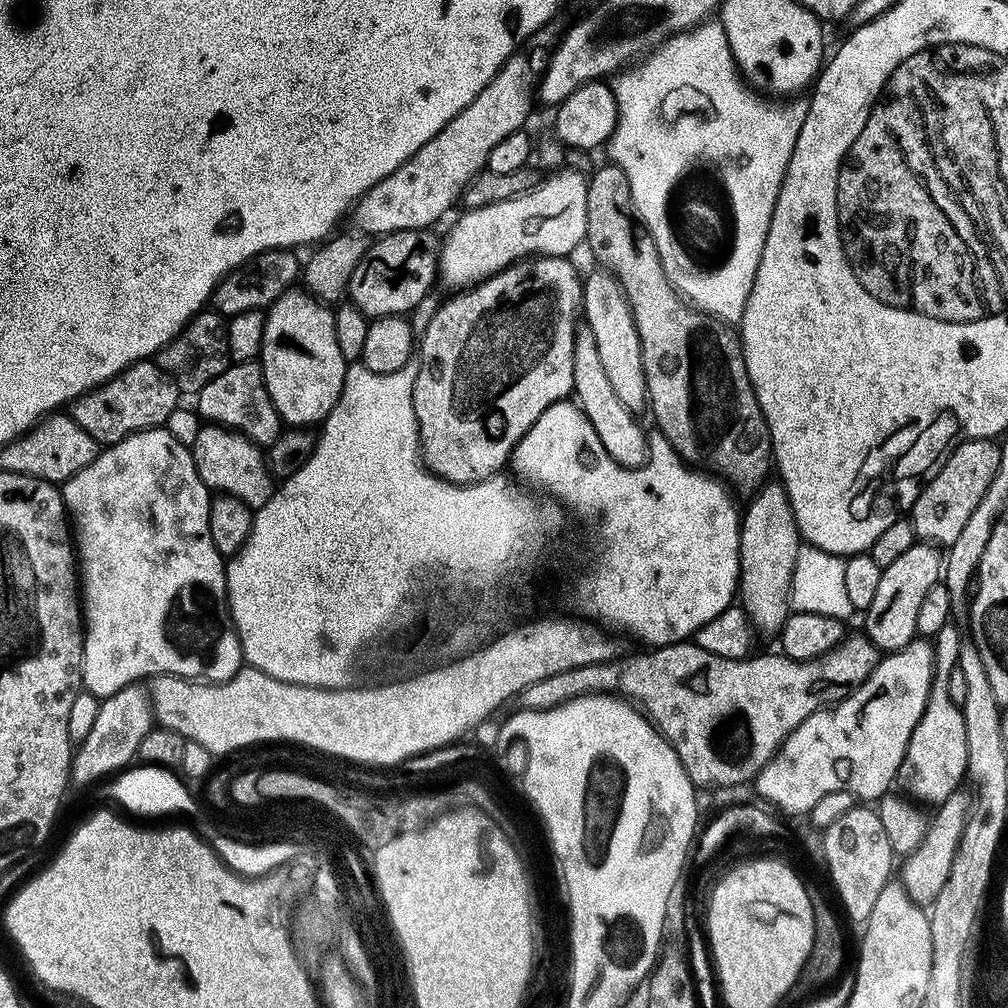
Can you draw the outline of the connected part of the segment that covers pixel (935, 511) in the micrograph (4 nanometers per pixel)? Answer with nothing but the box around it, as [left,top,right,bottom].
[910,439,1000,546]

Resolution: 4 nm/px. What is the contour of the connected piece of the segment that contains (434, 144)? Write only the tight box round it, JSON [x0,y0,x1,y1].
[351,54,538,236]

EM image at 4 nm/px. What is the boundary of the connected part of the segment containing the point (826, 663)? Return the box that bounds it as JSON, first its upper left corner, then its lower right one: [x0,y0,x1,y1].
[522,635,878,789]

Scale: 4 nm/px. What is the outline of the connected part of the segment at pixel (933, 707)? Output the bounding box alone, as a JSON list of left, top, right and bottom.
[897,622,968,806]

